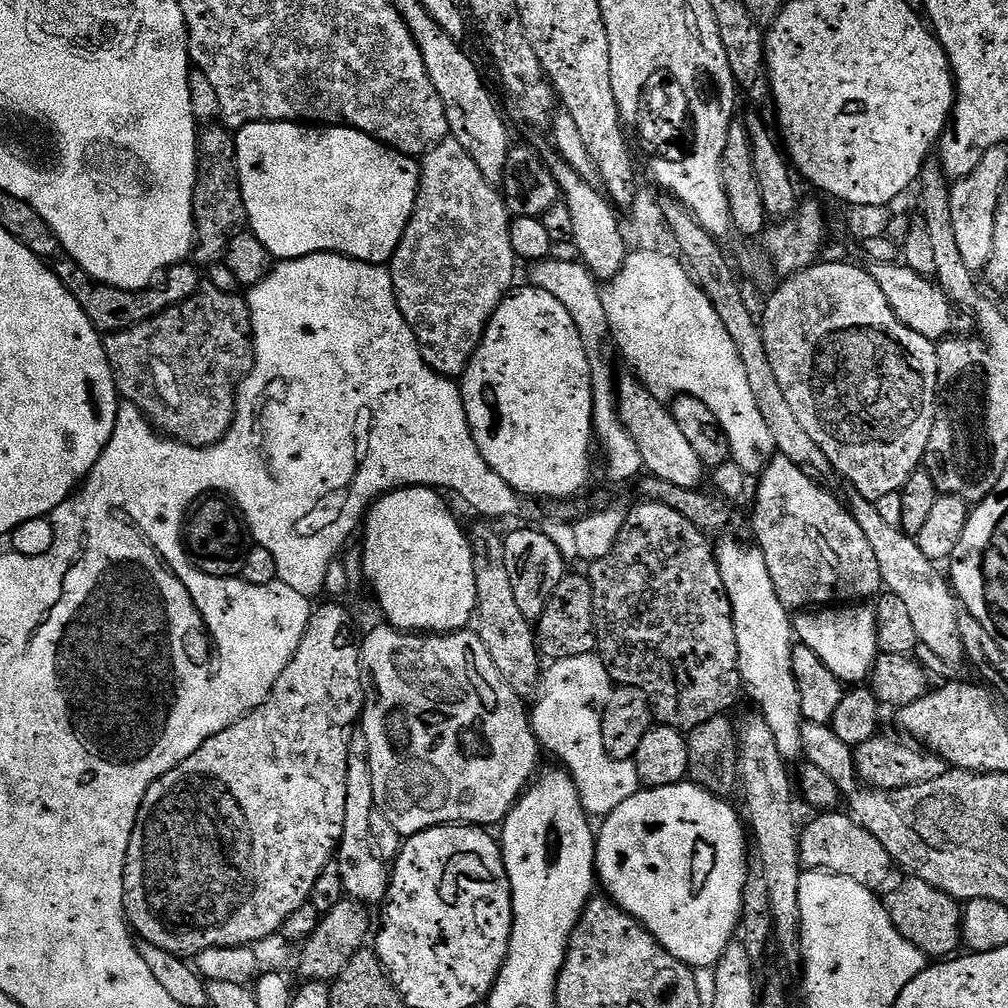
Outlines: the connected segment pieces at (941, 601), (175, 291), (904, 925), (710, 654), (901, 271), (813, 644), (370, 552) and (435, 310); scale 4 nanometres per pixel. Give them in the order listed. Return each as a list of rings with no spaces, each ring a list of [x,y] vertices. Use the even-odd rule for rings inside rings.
[[[849,487],[847,491],[846,507],[870,543],[874,558],[877,559],[879,574],[882,575],[883,587],[905,603],[913,621],[917,641],[946,664],[963,662],[964,644],[957,628],[959,617],[957,613],[953,613],[955,608],[958,608],[958,600],[945,573],[943,576],[935,561],[922,554],[913,537],[906,535],[899,528],[887,525],[878,514],[873,501],[866,499],[854,487]]]
[[[60,258],[60,261],[54,264],[54,271],[66,286],[66,290],[70,290],[70,294],[74,294],[74,298],[82,306],[86,318],[90,318],[93,326],[99,328],[104,334],[121,332],[127,328],[133,328],[136,324],[146,322],[158,314],[162,314],[170,306],[186,302],[186,298],[193,296],[202,286],[201,269],[192,262],[176,264],[167,269],[159,286],[143,288],[141,292],[127,292],[121,288],[111,288],[105,284],[98,284],[89,278],[86,270],[82,270],[67,258]]]
[[[915,878],[903,885],[904,892],[892,890],[887,893],[886,907],[898,934],[909,940],[918,951],[928,958],[948,958],[962,944],[960,935],[961,905],[952,896]]]
[[[644,500],[643,502],[637,502],[636,505],[631,505],[628,508],[628,517],[626,522],[622,526],[622,534],[618,534],[618,542],[614,542],[614,547],[610,549],[610,554],[606,554],[606,558],[601,560],[591,561],[590,570],[587,569],[586,575],[589,582],[592,584],[592,593],[594,594],[594,626],[596,627],[596,652],[599,655],[600,661],[606,666],[606,670],[611,674],[613,681],[617,685],[625,688],[633,688],[638,690],[644,695],[644,700],[648,704],[648,709],[651,710],[655,723],[664,724],[668,728],[679,728],[681,730],[691,730],[702,726],[702,722],[710,722],[710,718],[715,716],[725,715],[729,710],[728,707],[736,700],[736,691],[741,691],[742,681],[740,679],[740,667],[738,666],[738,642],[736,641],[736,635],[734,634],[734,622],[732,621],[732,607],[728,605],[728,596],[724,593],[724,583],[722,582],[722,574],[716,566],[716,558],[713,547],[709,544],[709,540],[705,533],[697,529],[694,525],[683,517],[682,514],[678,514],[678,510],[671,509],[668,506],[659,504],[657,501]]]
[[[899,263],[872,264],[870,273],[902,326],[910,326],[914,334],[922,334],[922,338],[933,342],[939,342],[955,333],[952,331],[956,328],[957,309],[935,279],[914,274],[914,270]]]
[[[824,606],[819,610],[801,611],[794,620],[794,636],[803,647],[818,654],[822,666],[826,666],[826,670],[830,670],[841,684],[860,686],[871,677],[878,657],[878,616],[868,606]]]
[[[399,488],[379,496],[362,521],[363,579],[372,583],[372,592],[380,599],[380,608],[388,619],[385,621],[401,632],[447,634],[467,629],[474,620],[476,583],[470,536],[460,529],[443,498],[435,488]]]
[[[449,138],[435,144],[429,152],[424,153],[419,165],[420,185],[414,202],[414,214],[410,214],[410,222],[402,234],[402,242],[398,242],[398,250],[394,250],[390,261],[392,285],[396,291],[396,301],[400,307],[402,318],[406,318],[410,330],[416,336],[417,342],[420,343],[420,353],[426,366],[433,368],[440,376],[460,378],[463,377],[476,348],[484,338],[489,318],[492,317],[496,307],[503,302],[505,296],[509,295],[510,289],[513,287],[512,279],[516,276],[518,261],[514,254],[514,248],[510,246],[510,230],[508,229],[510,213],[504,207],[503,195],[493,185],[488,184],[486,178],[482,178],[482,170],[478,170],[478,166],[474,166],[474,158],[470,158],[470,154],[466,154],[466,150],[462,150],[462,146],[456,140]]]

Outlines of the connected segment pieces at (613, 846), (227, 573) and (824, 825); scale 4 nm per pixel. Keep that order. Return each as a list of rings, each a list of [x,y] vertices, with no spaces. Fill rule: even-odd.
[[[681,782],[635,792],[598,828],[596,875],[602,888],[604,884],[603,891],[667,952],[693,970],[715,968],[718,958],[733,943],[736,925],[740,923],[750,844],[741,813],[737,809],[736,813],[728,803],[694,783]]]
[[[205,494],[189,506],[182,533],[185,549],[196,567],[207,576],[236,578],[240,576],[250,547],[248,523],[240,507],[226,495]]]
[[[837,810],[821,812],[813,817],[805,828],[803,825],[798,836],[800,862],[805,869],[854,878],[854,882],[862,882],[862,886],[877,894],[887,893],[901,883],[898,865],[890,858],[890,854],[886,854],[886,846],[882,846],[882,842],[878,842],[870,830],[857,824],[851,815]]]

